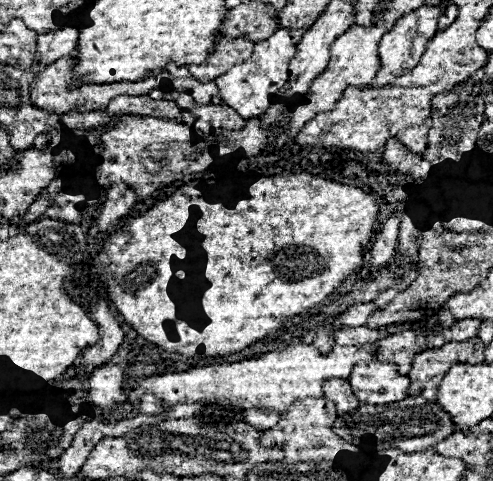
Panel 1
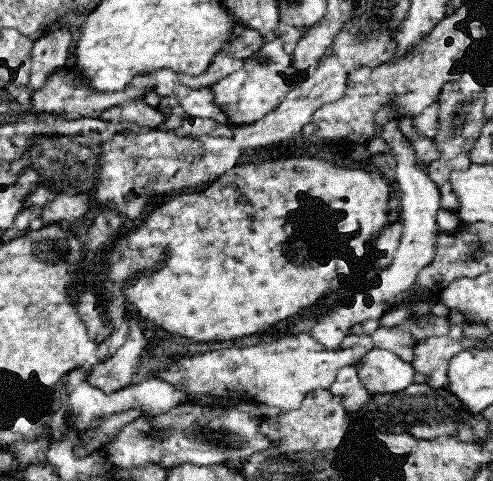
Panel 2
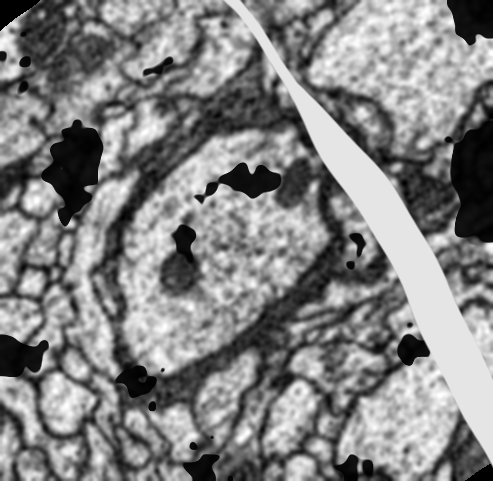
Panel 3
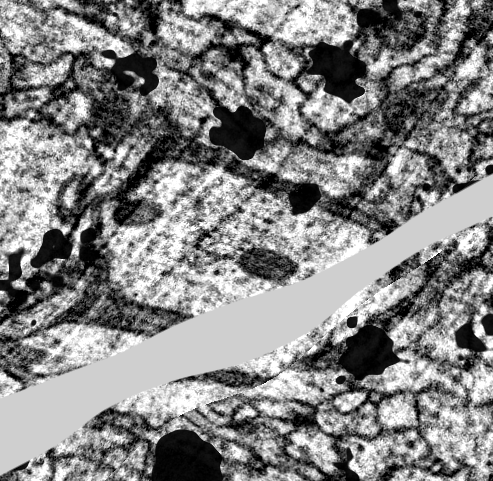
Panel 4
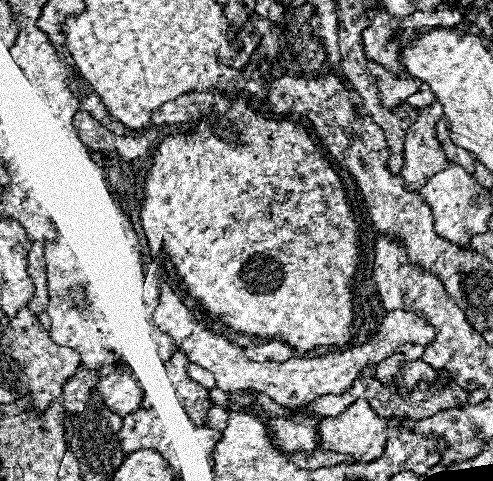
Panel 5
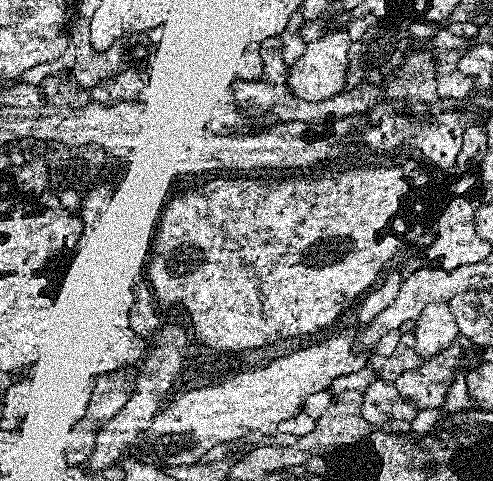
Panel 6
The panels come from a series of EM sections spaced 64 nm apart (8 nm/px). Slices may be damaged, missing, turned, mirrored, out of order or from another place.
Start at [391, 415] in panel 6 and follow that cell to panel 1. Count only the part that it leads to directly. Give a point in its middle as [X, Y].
[376, 383]

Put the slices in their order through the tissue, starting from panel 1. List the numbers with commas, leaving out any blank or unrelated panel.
1, 2, 5, 3, 4, 6

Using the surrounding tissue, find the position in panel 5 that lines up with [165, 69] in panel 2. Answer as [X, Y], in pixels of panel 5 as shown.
[439, 107]

